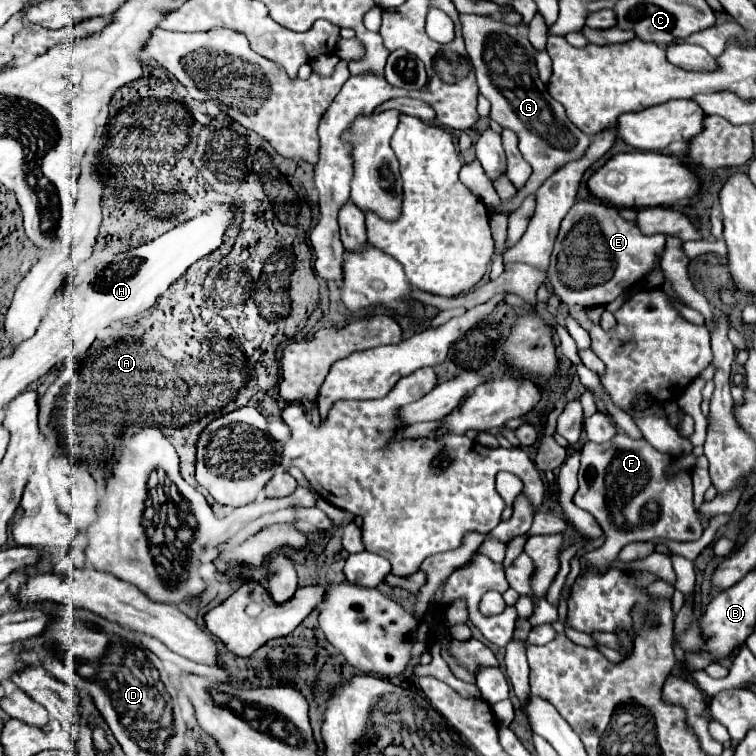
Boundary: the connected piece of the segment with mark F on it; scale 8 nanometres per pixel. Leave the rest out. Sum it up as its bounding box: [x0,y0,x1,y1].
[574,432,704,572]

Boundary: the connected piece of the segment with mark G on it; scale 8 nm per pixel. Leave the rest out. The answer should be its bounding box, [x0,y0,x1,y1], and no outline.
[460,14,590,212]

